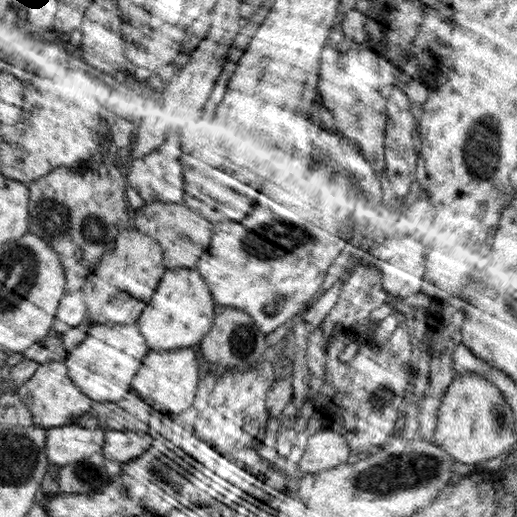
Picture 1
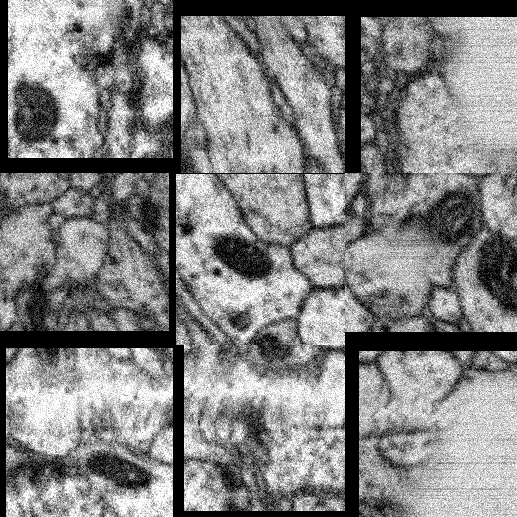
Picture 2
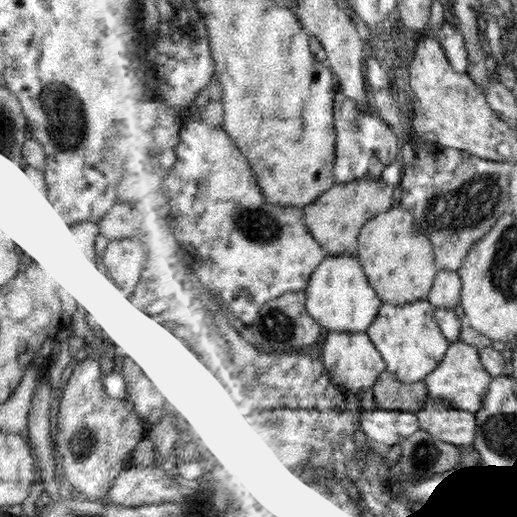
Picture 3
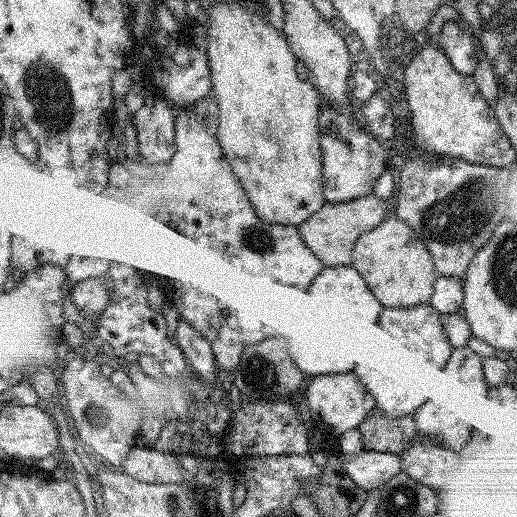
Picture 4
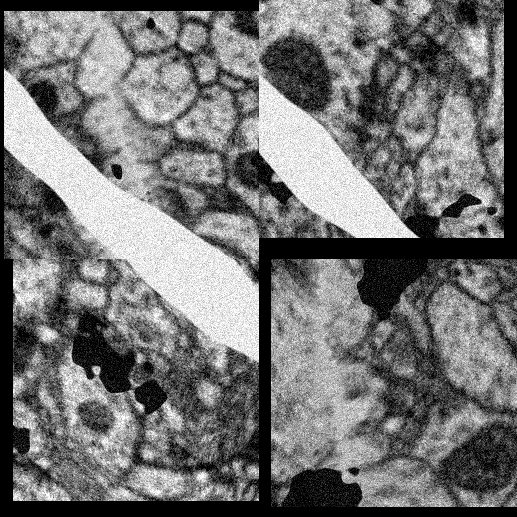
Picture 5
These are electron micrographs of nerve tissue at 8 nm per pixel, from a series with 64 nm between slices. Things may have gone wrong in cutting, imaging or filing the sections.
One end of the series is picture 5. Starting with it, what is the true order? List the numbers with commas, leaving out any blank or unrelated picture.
5, 4, 3, 2, 1

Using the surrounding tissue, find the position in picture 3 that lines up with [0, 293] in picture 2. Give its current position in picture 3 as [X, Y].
[19, 345]

